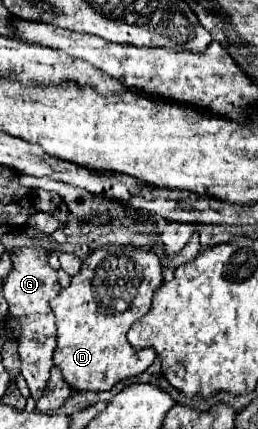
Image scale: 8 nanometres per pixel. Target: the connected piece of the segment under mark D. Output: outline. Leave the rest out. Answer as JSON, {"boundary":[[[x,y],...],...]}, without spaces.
{"boundary":[[[100,246],[84,260],[68,288],[62,288],[50,306],[56,314],[58,346],[54,364],[76,390],[110,390],[116,382],[142,374],[156,358],[154,348],[136,350],[126,340],[130,326],[152,304],[154,290],[162,284],[160,258],[144,246]]]}

